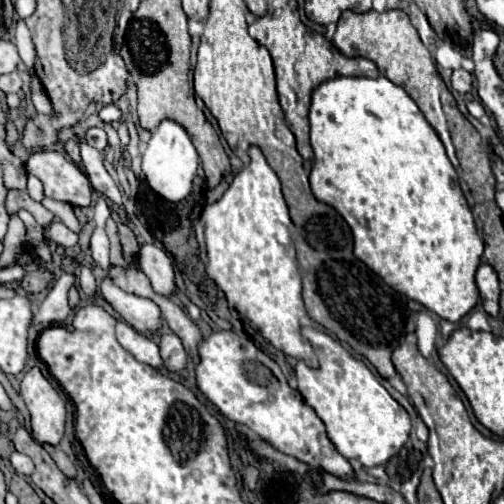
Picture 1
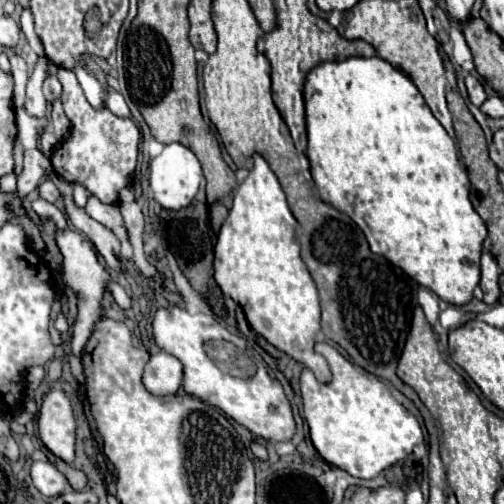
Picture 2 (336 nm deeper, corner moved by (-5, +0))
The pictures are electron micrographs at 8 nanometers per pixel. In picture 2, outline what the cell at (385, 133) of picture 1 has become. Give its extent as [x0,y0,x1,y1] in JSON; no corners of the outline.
[304,56,486,306]

